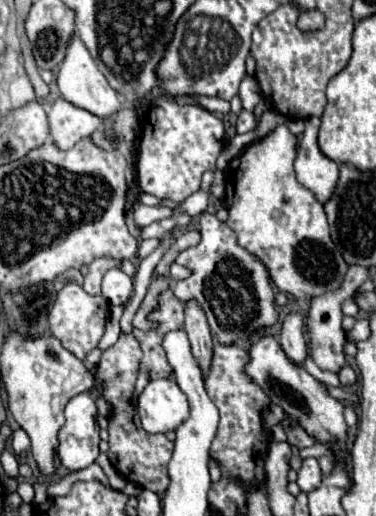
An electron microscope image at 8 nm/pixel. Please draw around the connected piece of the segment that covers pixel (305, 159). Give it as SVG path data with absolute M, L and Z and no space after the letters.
M307 118L305 120L305 132L299 140L299 150L295 158L295 174L297 180L309 188L315 198L323 204L331 198L331 192L335 190L335 180L339 178L339 164L327 158L319 144L317 144L317 132L319 132L319 118Z

